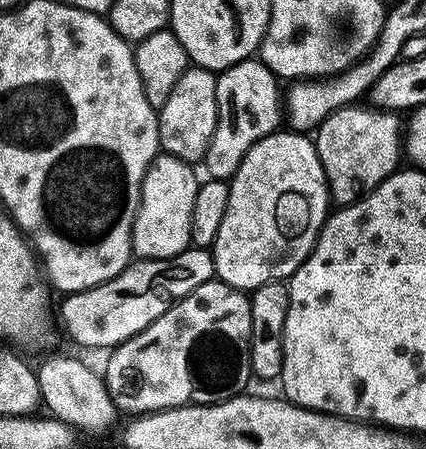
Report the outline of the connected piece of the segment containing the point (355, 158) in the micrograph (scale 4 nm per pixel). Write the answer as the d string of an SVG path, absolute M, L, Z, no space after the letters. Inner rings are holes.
M348 107L337 110L326 118L314 134L313 140L321 167L325 167L327 182L331 188L331 200L336 206L355 205L363 197L368 197L381 183L400 172L405 161L405 125L394 112L367 107ZM347 180L347 197L339 186L339 181Z

